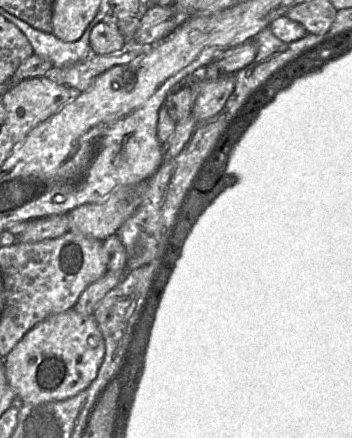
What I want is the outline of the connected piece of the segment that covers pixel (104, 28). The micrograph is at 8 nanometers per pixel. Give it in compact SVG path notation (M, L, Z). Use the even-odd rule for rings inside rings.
M106 17L91 31L90 47L93 54L110 55L125 47L126 39L120 32L115 18Z

